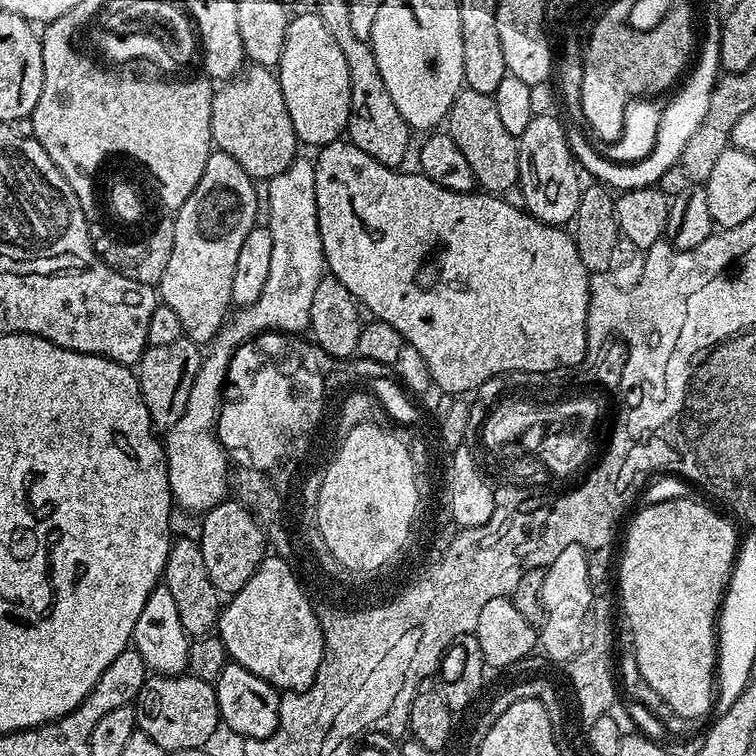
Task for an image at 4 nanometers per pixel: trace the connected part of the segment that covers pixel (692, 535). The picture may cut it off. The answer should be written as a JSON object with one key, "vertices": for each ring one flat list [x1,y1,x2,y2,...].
{"vertices":[[664,500,661,504,652,504,649,508,644,508,632,520,632,525,628,528,628,537,624,540,624,557,618,560,618,576,620,572,620,584,618,580,618,596,620,592,620,604,624,607,624,616,628,619,628,628,632,631,630,647,634,650,638,670,646,682,650,682,650,690,674,710,687,720,699,721,700,716,713,711,714,685,716,683,716,655,717,655,717,613,720,610,721,600,724,597,728,579,731,577,732,566,736,560,738,547,738,535,736,528,724,516,719,516,712,508,707,508,704,504,699,504,696,500]]}

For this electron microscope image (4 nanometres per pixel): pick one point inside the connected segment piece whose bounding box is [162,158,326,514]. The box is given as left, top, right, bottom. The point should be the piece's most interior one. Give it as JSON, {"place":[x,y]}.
{"place":[196,462]}

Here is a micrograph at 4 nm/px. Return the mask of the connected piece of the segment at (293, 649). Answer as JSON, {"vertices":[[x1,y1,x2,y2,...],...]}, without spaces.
{"vertices":[[275,554,265,555,258,570,250,578,250,582,246,582,246,586,242,586,242,590,238,590,221,607,218,635,226,646,229,657,235,663,246,666,246,670,258,674,258,678,262,678,277,690,306,691,318,674,318,666,322,666,324,657,322,626,319,625,316,612,310,606,308,596,297,580,296,573,283,558]]}

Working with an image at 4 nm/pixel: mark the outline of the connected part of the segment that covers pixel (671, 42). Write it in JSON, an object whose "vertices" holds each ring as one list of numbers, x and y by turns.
{"vertices":[[616,5,597,25,591,53,587,55,586,74,582,74,583,123,598,140,617,140,622,134,627,104,640,97,655,97,672,83,675,85,685,75,694,56,690,9,676,8,643,30,628,28,624,15,626,9]]}

